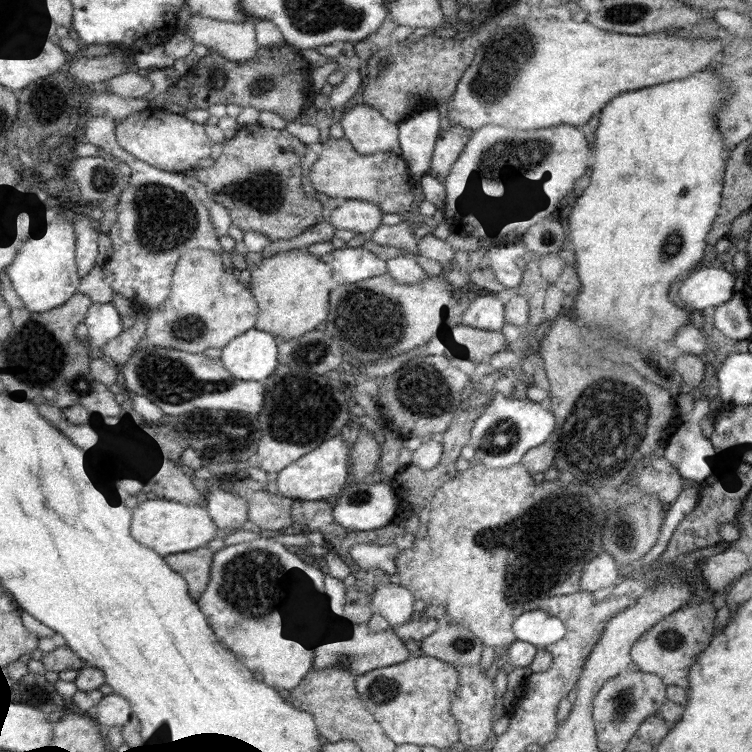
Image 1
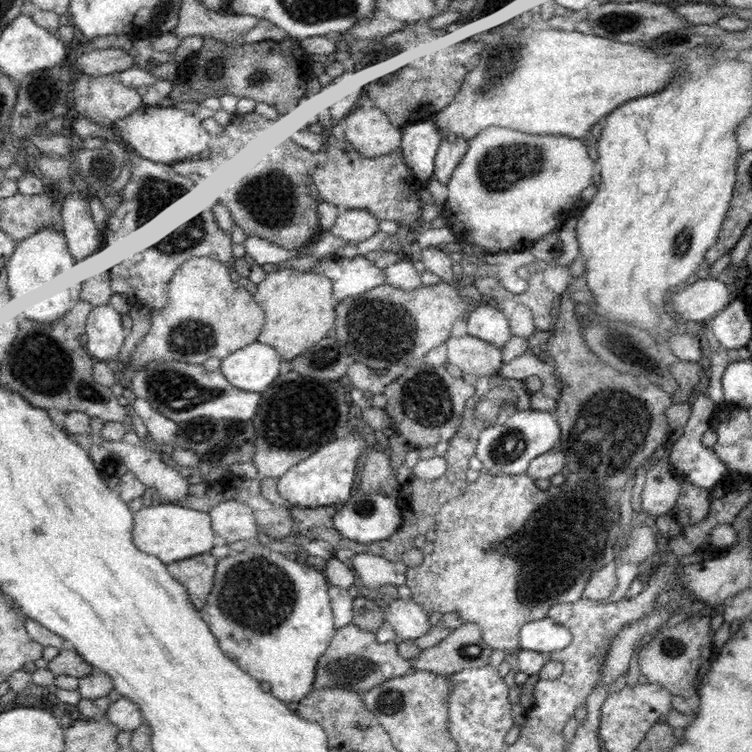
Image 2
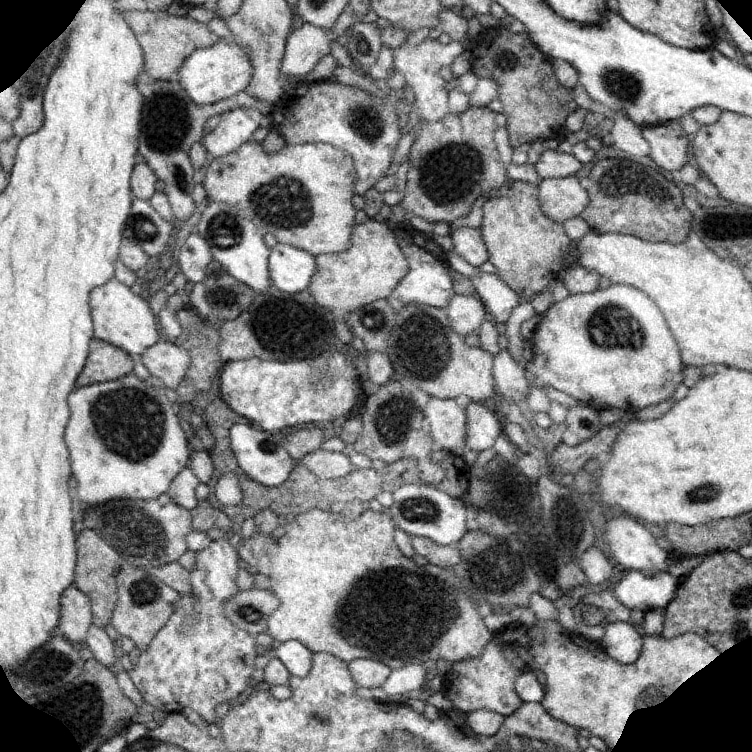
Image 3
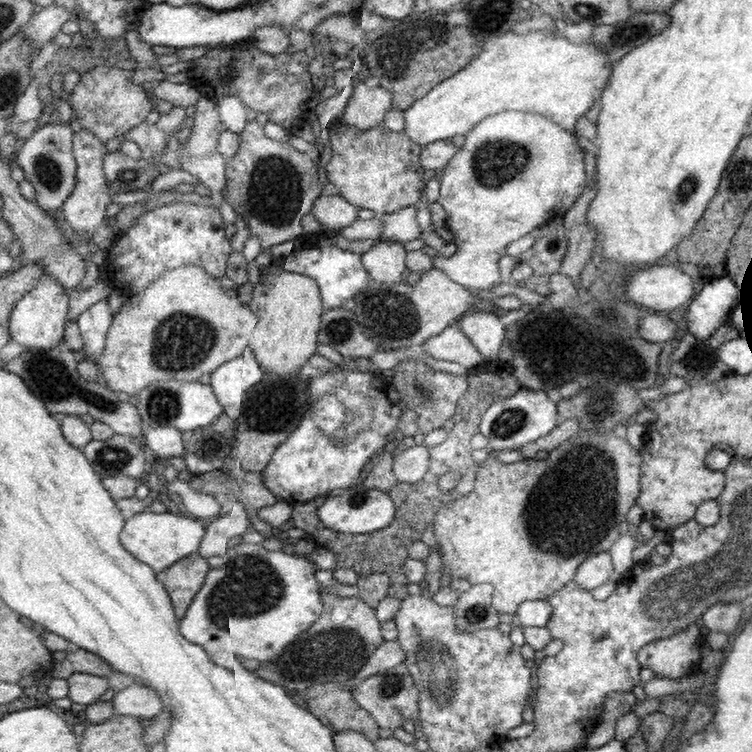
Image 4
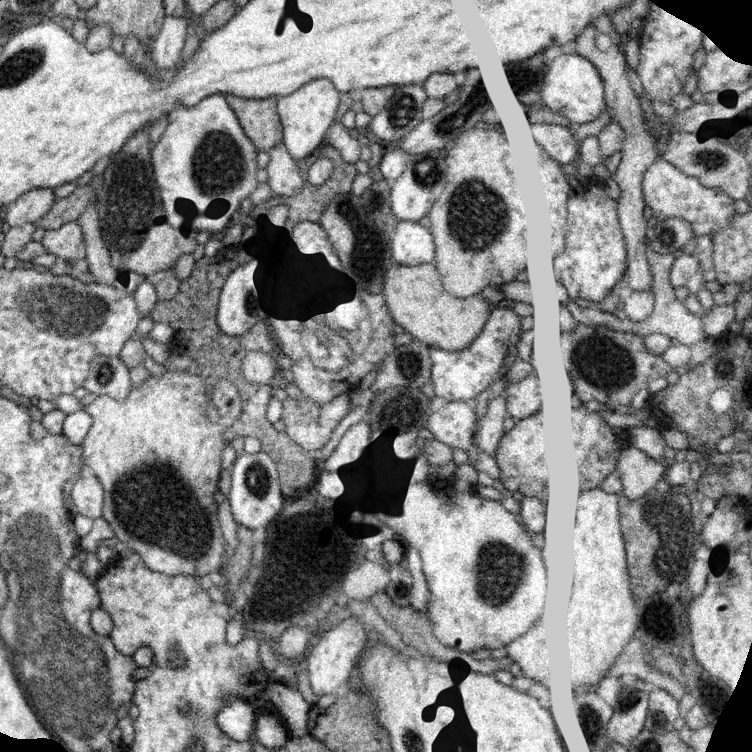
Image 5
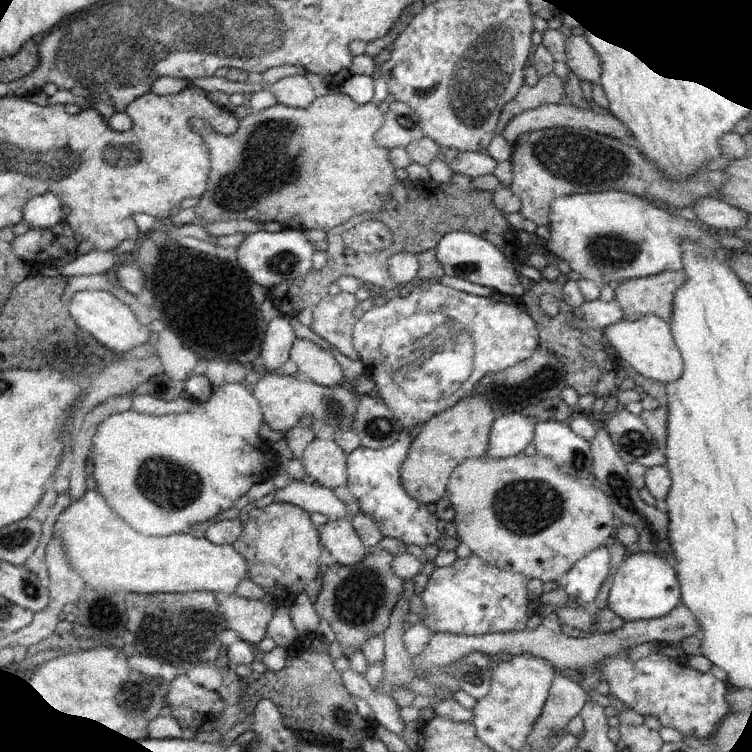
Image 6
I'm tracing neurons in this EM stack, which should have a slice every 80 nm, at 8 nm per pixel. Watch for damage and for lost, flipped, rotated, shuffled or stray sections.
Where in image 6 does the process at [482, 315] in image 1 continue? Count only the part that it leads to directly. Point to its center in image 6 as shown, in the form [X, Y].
[280, 338]

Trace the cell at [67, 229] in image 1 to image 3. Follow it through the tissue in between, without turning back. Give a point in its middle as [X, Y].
[209, 77]

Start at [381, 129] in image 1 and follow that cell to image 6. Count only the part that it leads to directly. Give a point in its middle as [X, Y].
[249, 617]

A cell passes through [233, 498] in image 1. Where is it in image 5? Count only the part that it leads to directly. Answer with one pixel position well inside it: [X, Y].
[284, 180]

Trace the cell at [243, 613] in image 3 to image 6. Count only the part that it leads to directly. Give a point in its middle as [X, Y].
[402, 128]

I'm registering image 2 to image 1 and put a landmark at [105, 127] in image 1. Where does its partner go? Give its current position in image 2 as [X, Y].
[101, 120]

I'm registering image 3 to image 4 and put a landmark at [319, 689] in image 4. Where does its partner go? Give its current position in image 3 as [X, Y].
[97, 544]

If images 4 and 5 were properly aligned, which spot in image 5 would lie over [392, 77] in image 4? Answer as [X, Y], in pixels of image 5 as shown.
[649, 504]

